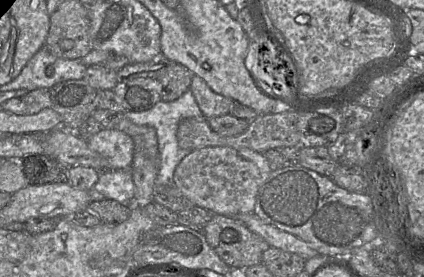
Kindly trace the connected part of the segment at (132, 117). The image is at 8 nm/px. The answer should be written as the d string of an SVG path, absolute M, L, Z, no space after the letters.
M190 88L178 99L165 102L160 100L152 108L145 111L125 111L125 117L136 125L151 126L156 130L160 165L155 179L156 186L173 186L173 174L176 166L191 151L182 149L177 141L177 128L179 122L188 117L203 116Z

